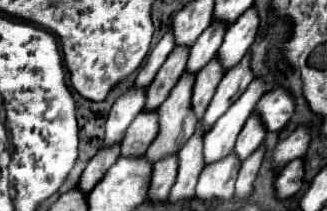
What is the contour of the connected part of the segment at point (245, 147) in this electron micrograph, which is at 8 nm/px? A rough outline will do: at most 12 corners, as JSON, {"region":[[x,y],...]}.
{"region":[[252,116],[240,132],[234,152],[244,160],[262,144],[266,130]]}

